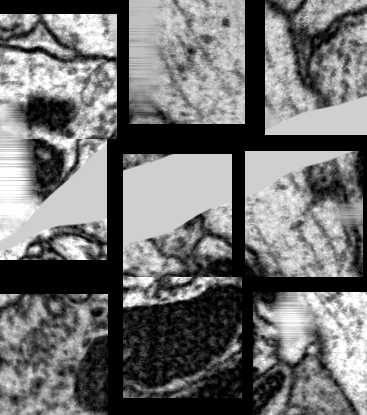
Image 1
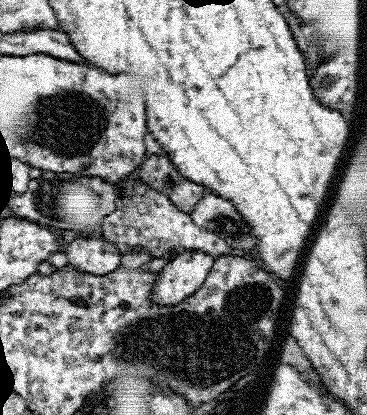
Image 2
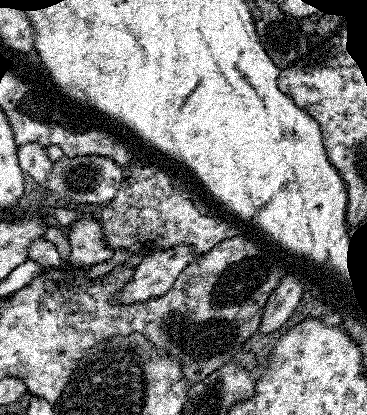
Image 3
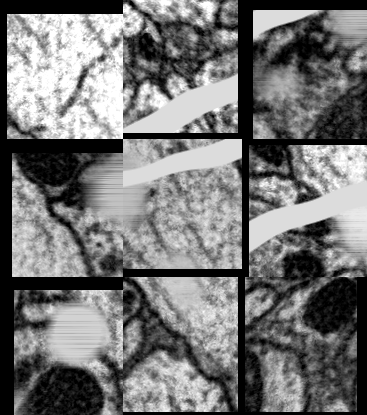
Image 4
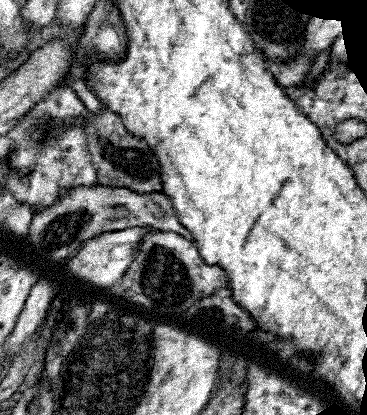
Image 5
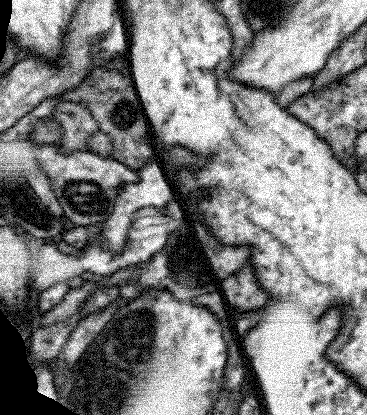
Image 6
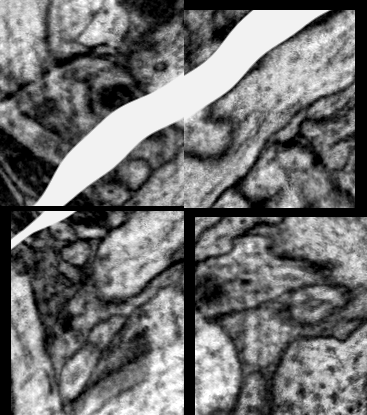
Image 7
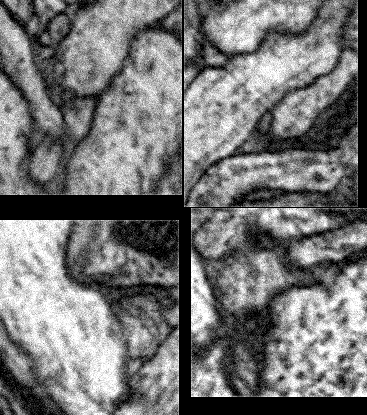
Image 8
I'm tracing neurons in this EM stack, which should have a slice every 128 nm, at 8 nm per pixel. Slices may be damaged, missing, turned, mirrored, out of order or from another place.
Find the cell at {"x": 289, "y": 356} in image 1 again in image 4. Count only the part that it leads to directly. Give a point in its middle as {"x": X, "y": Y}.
{"x": 131, "y": 339}

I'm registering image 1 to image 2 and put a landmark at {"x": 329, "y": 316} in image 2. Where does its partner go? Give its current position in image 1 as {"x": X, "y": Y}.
{"x": 363, "y": 357}

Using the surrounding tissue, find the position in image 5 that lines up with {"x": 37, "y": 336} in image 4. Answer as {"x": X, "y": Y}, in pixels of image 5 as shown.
{"x": 16, "y": 76}

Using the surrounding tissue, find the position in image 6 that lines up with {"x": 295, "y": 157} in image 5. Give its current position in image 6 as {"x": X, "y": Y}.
{"x": 291, "y": 151}

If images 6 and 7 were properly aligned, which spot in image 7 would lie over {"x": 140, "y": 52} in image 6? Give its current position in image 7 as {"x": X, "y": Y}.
{"x": 142, "y": 38}

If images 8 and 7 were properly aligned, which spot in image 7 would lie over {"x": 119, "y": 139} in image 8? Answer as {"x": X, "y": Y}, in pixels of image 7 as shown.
{"x": 139, "y": 371}

